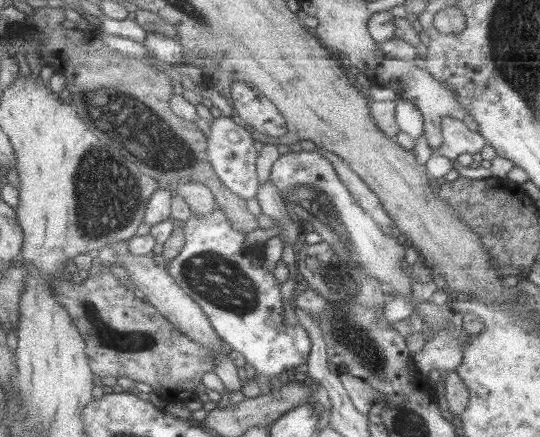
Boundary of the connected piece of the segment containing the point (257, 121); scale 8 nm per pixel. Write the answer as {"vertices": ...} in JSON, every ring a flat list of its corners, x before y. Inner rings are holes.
{"vertices":[[235,82,233,106,238,115,258,132,281,138,287,132,285,117,267,97,247,82]]}

